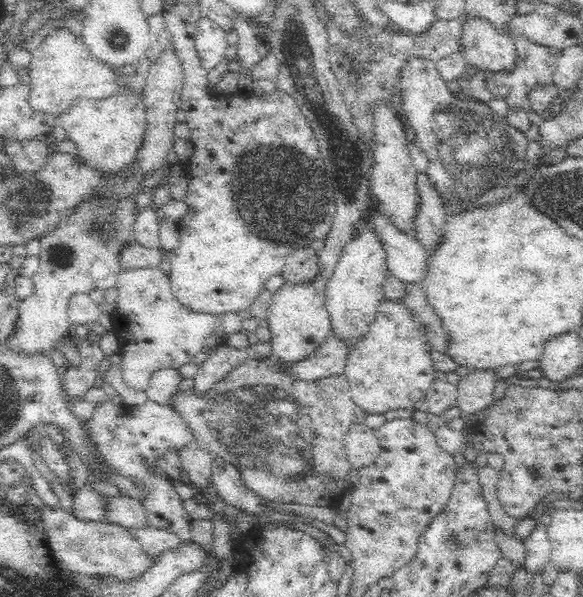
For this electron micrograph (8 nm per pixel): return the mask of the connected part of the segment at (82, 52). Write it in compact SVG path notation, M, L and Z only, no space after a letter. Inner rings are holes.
M81 25L80 36L73 34L73 30L67 28L55 28L51 35L41 41L37 49L29 49L31 53L29 68L30 82L28 88L30 94L28 104L33 111L49 113L58 117L69 111L75 99L103 99L110 97L111 93L118 87L116 75L117 67L122 65L111 65L105 59L99 59L89 49L89 39L85 43L83 37L83 25Z

